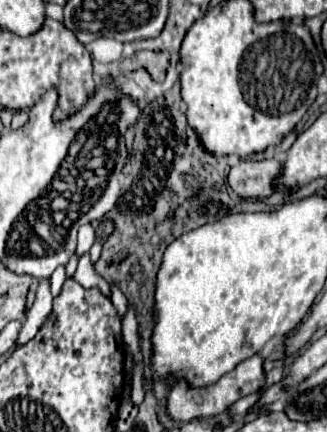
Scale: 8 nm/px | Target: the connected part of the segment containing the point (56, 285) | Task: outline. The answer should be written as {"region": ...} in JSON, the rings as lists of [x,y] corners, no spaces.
{"region":[[[65,267],[55,269],[55,273],[51,277],[51,293],[53,293],[53,297],[59,297],[61,295],[63,283],[65,283]]]}

